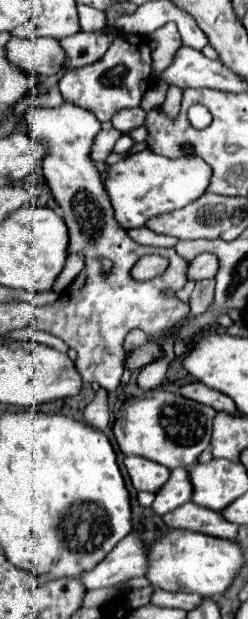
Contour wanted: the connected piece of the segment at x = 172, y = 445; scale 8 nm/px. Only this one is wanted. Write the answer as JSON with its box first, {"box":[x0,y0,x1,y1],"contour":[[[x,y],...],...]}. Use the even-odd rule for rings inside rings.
{"box":[112,389,216,471],"contour":[[[152,389],[124,409],[122,416],[113,422],[112,432],[116,431],[118,447],[126,457],[140,455],[172,471],[176,467],[194,465],[200,453],[210,445],[214,415],[216,411],[212,407],[190,401],[180,393]]]}

